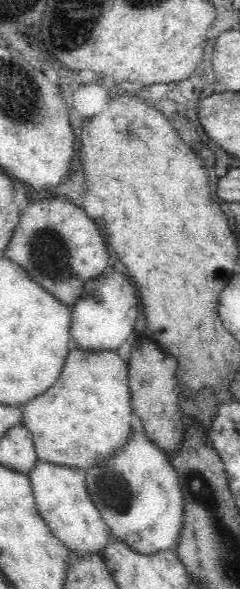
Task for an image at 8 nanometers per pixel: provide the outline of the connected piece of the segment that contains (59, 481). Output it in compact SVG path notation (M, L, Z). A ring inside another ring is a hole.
M38 458L36 466L30 470L29 479L36 508L50 527L54 537L64 543L69 551L78 557L102 556L109 544L111 530L104 523L100 511L90 498L90 493L86 488L85 471L79 468L66 468L59 464L50 464Z

